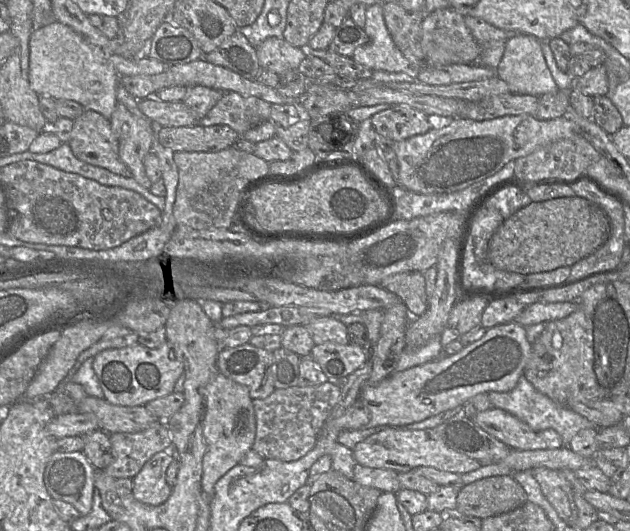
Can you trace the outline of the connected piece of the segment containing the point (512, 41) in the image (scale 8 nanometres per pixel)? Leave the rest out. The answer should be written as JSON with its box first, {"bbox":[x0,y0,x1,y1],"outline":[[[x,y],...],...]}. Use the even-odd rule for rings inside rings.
{"bbox":[496,34,559,97],"outline":[[[518,34],[506,41],[503,57],[496,68],[496,76],[507,83],[513,94],[540,97],[559,90],[546,64],[542,43],[532,35]]]}

